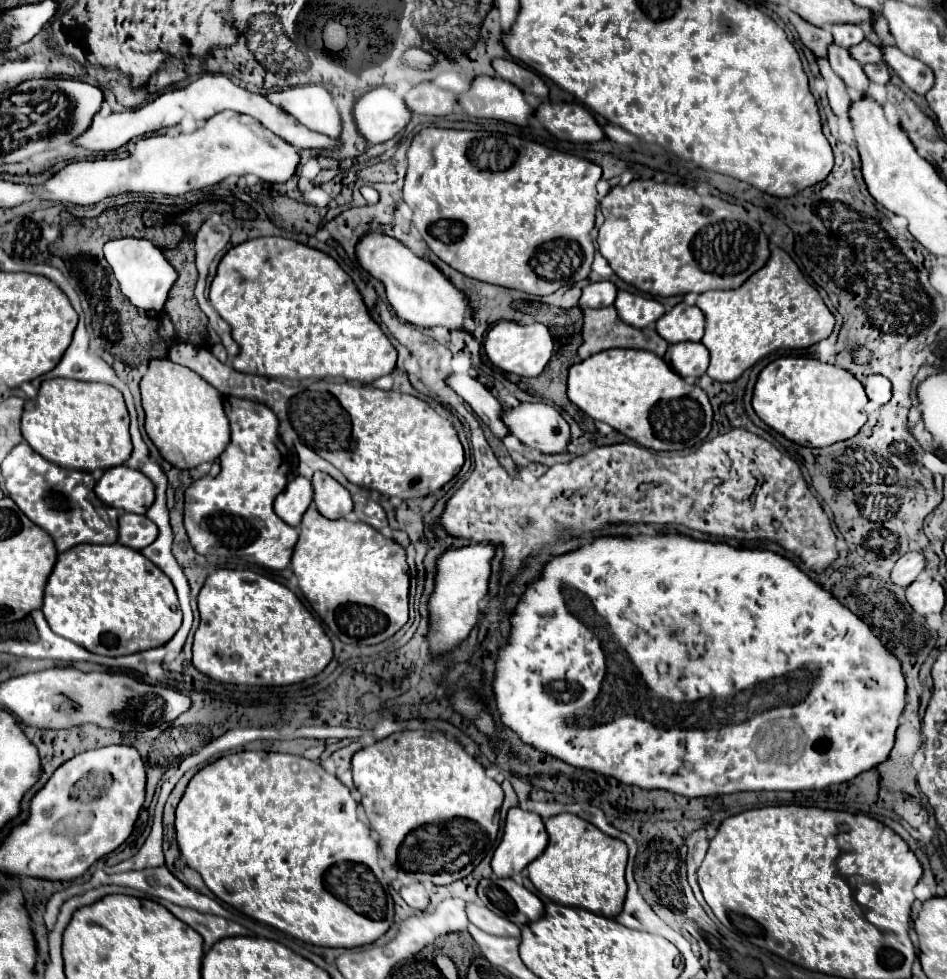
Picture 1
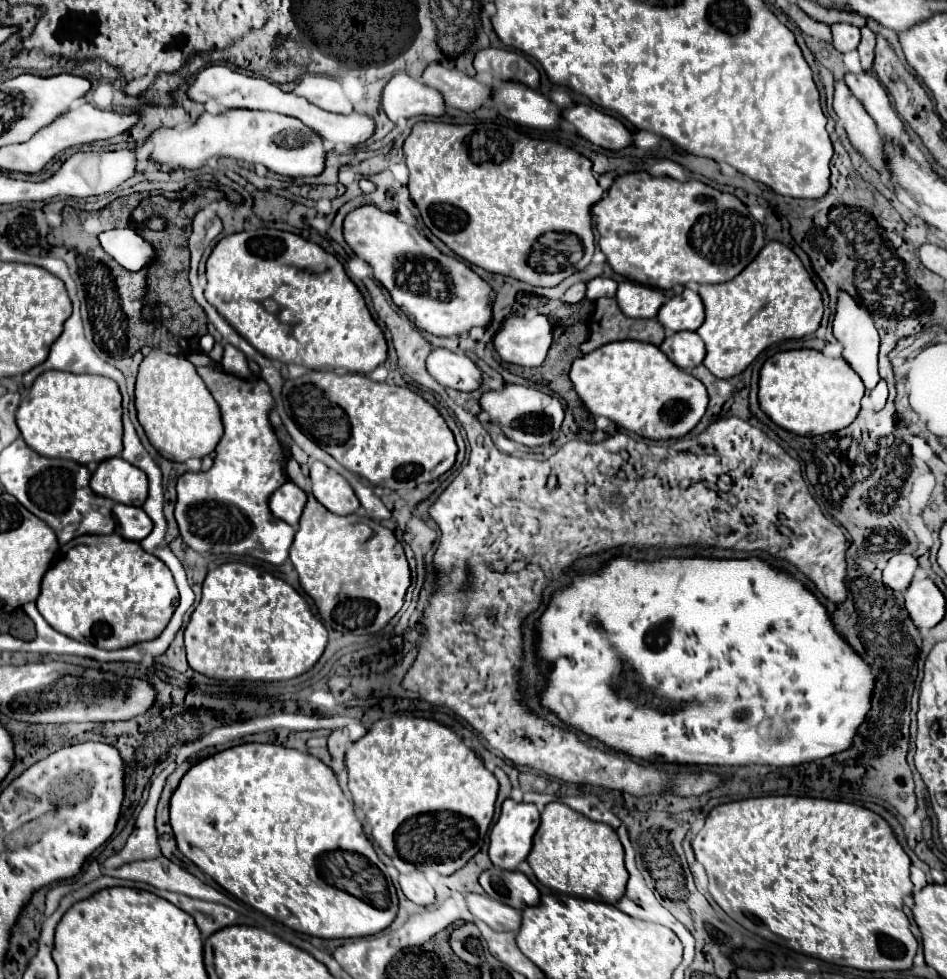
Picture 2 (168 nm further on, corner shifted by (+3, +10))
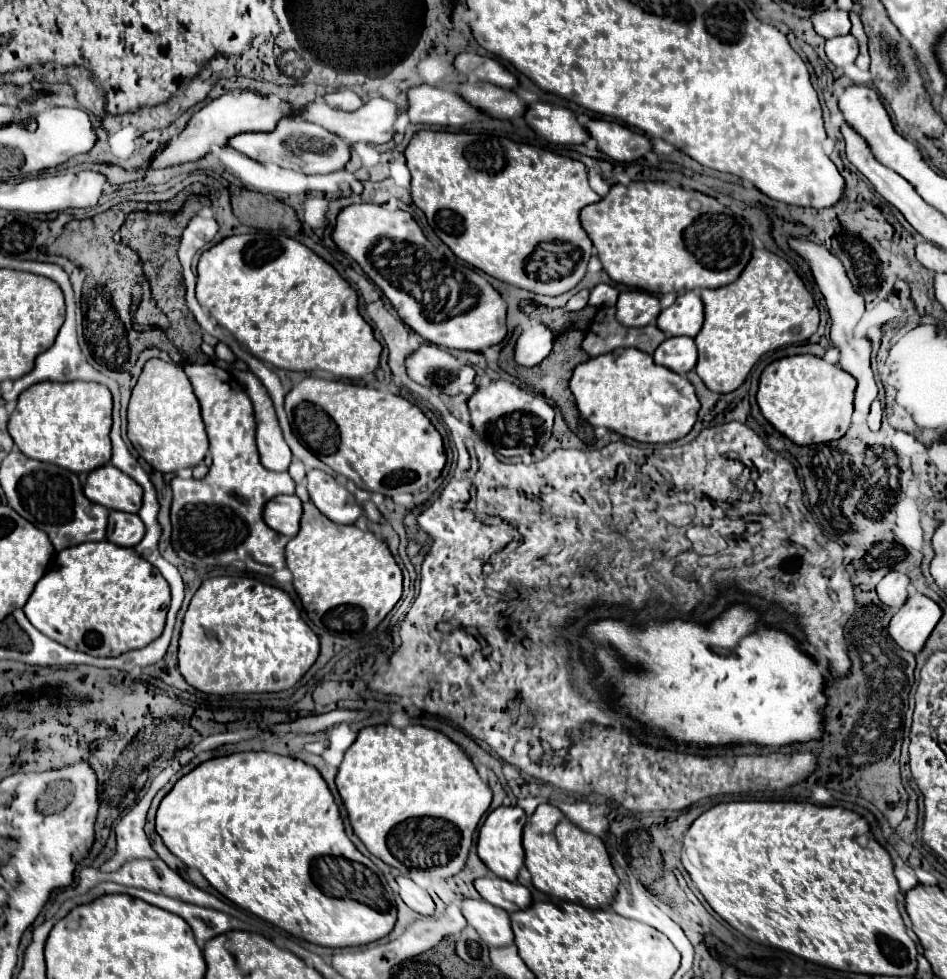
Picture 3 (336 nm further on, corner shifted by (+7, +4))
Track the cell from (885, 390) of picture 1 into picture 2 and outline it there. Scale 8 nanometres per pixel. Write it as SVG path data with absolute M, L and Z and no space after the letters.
M881 379L871 391L869 391L869 397L875 405L875 409L881 409L885 405L885 399L887 399L887 383Z

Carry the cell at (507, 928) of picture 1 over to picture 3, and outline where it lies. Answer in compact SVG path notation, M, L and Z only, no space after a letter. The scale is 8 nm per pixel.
M463 899L461 901L461 913L467 919L467 923L479 933L479 937L489 947L507 947L513 945L513 931L509 915L487 903L487 901L475 901L475 899Z

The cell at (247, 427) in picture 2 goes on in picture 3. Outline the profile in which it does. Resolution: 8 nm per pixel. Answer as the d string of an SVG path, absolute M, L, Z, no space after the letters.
M211 363L185 365L183 369L185 369L185 375L189 377L193 391L201 405L201 417L207 427L209 445L211 445L209 451L211 451L213 463L209 467L209 473L199 481L181 479L181 477L175 477L171 481L171 489L173 489L171 519L175 523L175 531L171 537L173 549L177 551L177 555L183 561L193 563L193 565L201 563L201 565L211 565L211 567L217 567L217 565L225 567L235 561L243 561L243 563L249 563L249 565L245 565L245 569L251 573L273 575L277 569L285 567L283 551L285 551L285 545L289 539L265 525L263 507L275 495L293 495L295 483L289 477L289 473L267 471L261 465L257 445L255 445L255 427L257 425L255 425L255 415L253 415L253 403L251 403L247 391L243 387L239 387L235 377L231 373L227 373L225 369L211 365Z

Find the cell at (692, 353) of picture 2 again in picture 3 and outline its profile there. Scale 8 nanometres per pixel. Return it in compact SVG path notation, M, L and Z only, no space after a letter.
M671 337L665 339L653 353L657 365L669 367L671 371L685 375L697 363L697 347L691 337Z

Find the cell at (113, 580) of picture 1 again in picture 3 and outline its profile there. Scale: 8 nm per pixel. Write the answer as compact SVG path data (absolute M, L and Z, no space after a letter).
M97 541L59 551L51 569L35 585L23 613L35 629L69 649L95 657L119 657L161 635L169 601L169 585L135 549Z

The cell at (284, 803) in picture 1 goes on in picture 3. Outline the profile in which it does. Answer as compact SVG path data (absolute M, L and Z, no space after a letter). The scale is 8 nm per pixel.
M233 753L227 757L215 757L209 759L205 763L201 763L199 767L195 767L191 773L187 773L185 777L181 777L175 787L163 797L163 801L157 807L157 815L155 815L155 829L161 835L165 847L177 855L185 865L195 867L203 873L203 877L221 893L225 895L229 901L233 901L235 905L255 913L257 917L285 929L287 933L305 939L309 943L321 945L321 947L353 947L353 945L367 945L371 941L377 941L385 935L391 933L395 919L397 919L397 907L395 907L395 899L393 893L389 891L389 887L383 887L379 875L377 875L377 867L363 857L357 847L349 841L349 837L345 835L345 827L343 827L343 819L339 815L339 807L333 801L333 795L327 787L327 783L323 781L321 773L299 761L293 757L283 757L283 755L273 755L273 753Z

